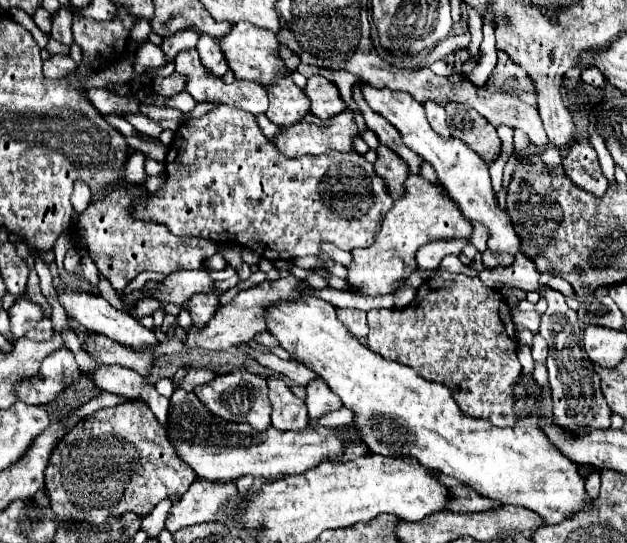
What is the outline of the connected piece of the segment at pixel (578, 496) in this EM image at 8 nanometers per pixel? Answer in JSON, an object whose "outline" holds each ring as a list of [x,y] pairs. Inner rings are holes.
{"outline":[[[298,297],[298,299],[284,299],[274,301],[268,305],[268,311],[264,315],[268,331],[278,339],[280,347],[298,363],[312,369],[318,377],[322,377],[328,387],[342,399],[344,407],[348,407],[354,413],[352,427],[358,429],[362,443],[368,445],[368,449],[374,455],[382,457],[414,457],[424,467],[444,473],[448,477],[458,479],[464,485],[470,485],[476,489],[476,493],[496,499],[506,505],[524,505],[526,509],[538,513],[544,521],[544,525],[554,525],[564,521],[568,515],[578,513],[582,509],[582,501],[586,497],[584,491],[584,479],[580,477],[576,463],[568,461],[556,449],[546,433],[540,429],[540,411],[535,408],[528,419],[518,421],[514,427],[500,429],[494,427],[488,421],[480,421],[476,417],[470,417],[460,411],[456,405],[450,389],[446,389],[440,383],[426,381],[424,377],[416,375],[414,369],[396,363],[386,361],[378,353],[370,351],[360,339],[356,339],[348,329],[338,321],[336,307],[328,301],[322,301],[318,297]],[[392,383],[398,387],[398,401],[396,407],[392,403]]]}

